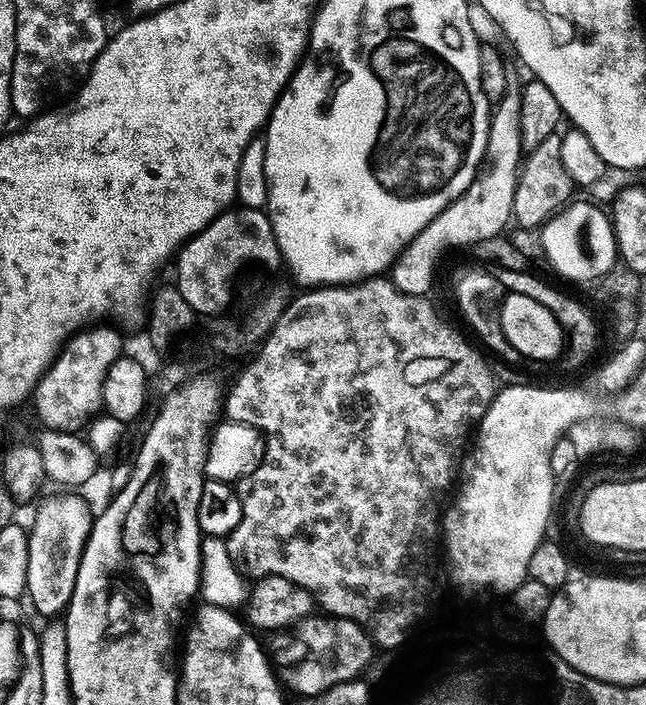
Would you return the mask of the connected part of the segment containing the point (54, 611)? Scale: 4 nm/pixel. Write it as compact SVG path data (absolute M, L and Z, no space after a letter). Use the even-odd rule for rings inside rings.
M61 492L37 505L35 522L28 532L27 599L44 618L59 615L73 596L78 566L92 529L91 503L78 492Z

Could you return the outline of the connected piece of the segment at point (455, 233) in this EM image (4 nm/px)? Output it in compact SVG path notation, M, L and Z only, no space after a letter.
M510 86L501 100L495 101L488 118L484 161L474 174L470 186L446 210L442 210L412 241L396 255L390 269L390 279L398 290L411 296L429 295L432 279L436 276L436 263L443 252L451 248L464 248L467 244L480 244L492 240L504 227L513 223L514 190L520 180L522 155L522 114L520 88Z

